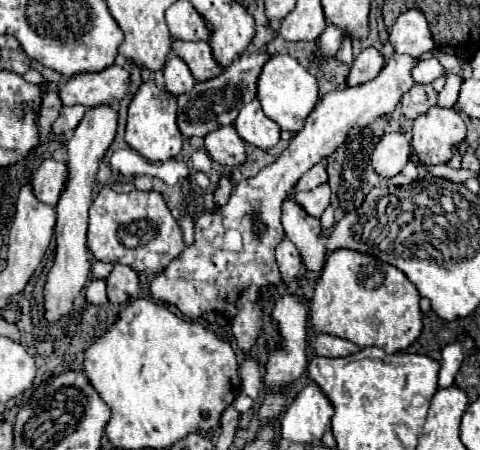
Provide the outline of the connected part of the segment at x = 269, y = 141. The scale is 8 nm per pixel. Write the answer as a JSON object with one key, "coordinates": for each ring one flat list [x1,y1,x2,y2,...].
{"coordinates":[[252,100,250,104,246,104,240,110,240,114,234,122,234,128,244,142,248,142,260,150,270,150,280,140,278,124,262,112,258,100]]}

